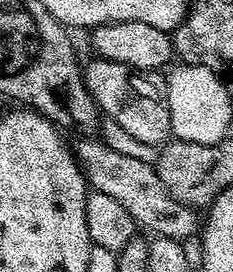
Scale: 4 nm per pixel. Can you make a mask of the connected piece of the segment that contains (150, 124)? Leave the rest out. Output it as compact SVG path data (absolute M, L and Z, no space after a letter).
M98 56L92 57L91 63L85 66L85 85L91 97L95 99L95 104L106 117L112 118L117 124L121 124L121 128L125 128L125 132L129 132L129 136L133 136L142 142L152 144L163 144L172 137L170 126L170 112L166 101L161 97L161 90L150 82L146 73L131 70L125 64L117 64L110 62Z

